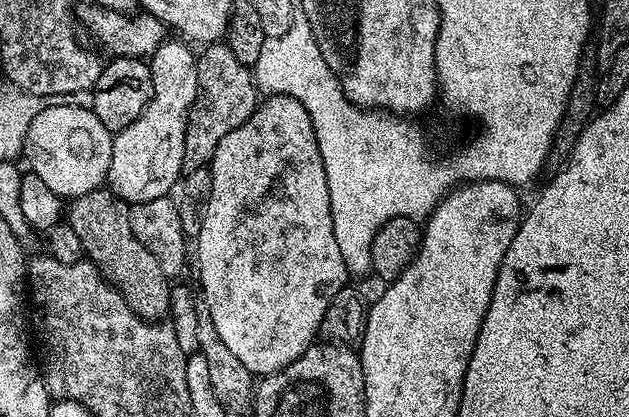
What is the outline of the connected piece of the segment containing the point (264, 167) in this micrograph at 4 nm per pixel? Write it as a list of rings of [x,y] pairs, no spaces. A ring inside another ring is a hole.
[[[273,94],[265,97],[263,101],[256,107],[256,111],[248,118],[246,124],[242,124],[238,128],[234,128],[234,132],[226,132],[226,136],[222,136],[222,140],[218,144],[218,148],[214,152],[210,163],[212,171],[212,191],[210,192],[210,204],[206,204],[204,209],[204,217],[200,219],[200,234],[194,240],[194,262],[200,265],[200,290],[204,293],[204,302],[202,298],[203,309],[210,312],[210,320],[214,322],[214,332],[218,332],[218,336],[222,338],[222,344],[226,344],[226,348],[230,348],[230,352],[234,352],[234,356],[238,356],[238,360],[242,360],[242,364],[246,364],[246,368],[254,376],[263,376],[273,374],[282,368],[291,366],[300,362],[302,352],[306,352],[308,347],[317,341],[316,333],[321,333],[324,317],[326,316],[326,308],[330,308],[330,304],[334,300],[334,296],[338,296],[340,290],[345,289],[349,285],[350,275],[346,268],[346,260],[342,260],[342,251],[338,248],[338,240],[334,240],[333,220],[330,216],[330,190],[326,188],[326,170],[322,168],[322,158],[318,152],[318,144],[314,136],[314,130],[310,124],[308,113],[302,104],[298,104],[298,100],[294,100],[289,94]]]

